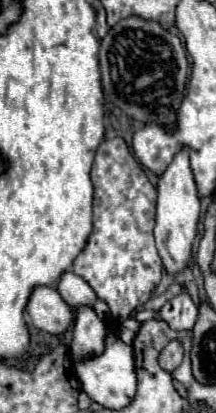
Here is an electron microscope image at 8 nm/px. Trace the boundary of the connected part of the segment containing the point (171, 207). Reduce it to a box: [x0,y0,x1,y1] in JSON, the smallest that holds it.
[155,147,199,275]

